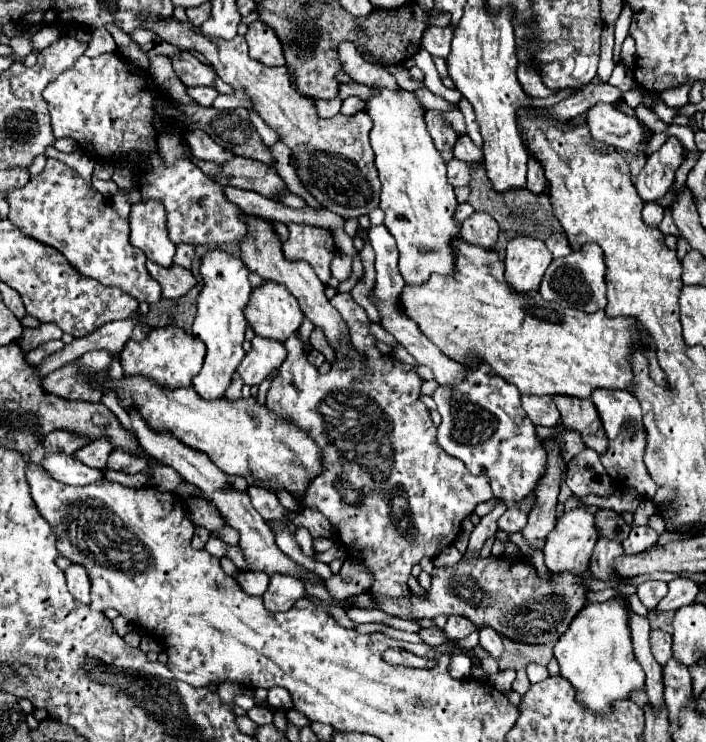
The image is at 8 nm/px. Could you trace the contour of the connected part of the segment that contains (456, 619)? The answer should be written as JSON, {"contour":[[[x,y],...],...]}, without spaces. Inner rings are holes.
{"contour":[[[449,616],[447,624],[445,624],[445,634],[451,640],[455,640],[455,638],[467,638],[475,630],[477,630],[477,626],[473,626],[467,618],[461,618],[461,616]]]}

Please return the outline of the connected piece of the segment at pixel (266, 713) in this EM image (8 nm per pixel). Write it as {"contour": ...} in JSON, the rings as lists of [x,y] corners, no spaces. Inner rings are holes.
{"contour":[[[261,706],[251,708],[251,710],[247,712],[247,716],[249,716],[257,726],[261,726],[261,724],[271,724],[271,722],[273,722],[273,712],[271,712],[269,708],[261,708]]]}

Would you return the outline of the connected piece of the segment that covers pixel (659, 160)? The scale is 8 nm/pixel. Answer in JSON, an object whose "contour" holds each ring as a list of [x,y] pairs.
{"contour":[[[669,136],[667,142],[647,158],[645,168],[635,180],[643,202],[661,200],[669,192],[675,180],[675,172],[683,164],[683,152],[685,148],[679,138]]]}

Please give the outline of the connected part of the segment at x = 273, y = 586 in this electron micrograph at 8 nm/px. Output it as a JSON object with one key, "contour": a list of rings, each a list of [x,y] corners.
{"contour":[[[273,574],[267,592],[263,594],[263,602],[267,610],[285,612],[297,602],[297,598],[305,596],[305,584],[293,576]]]}

